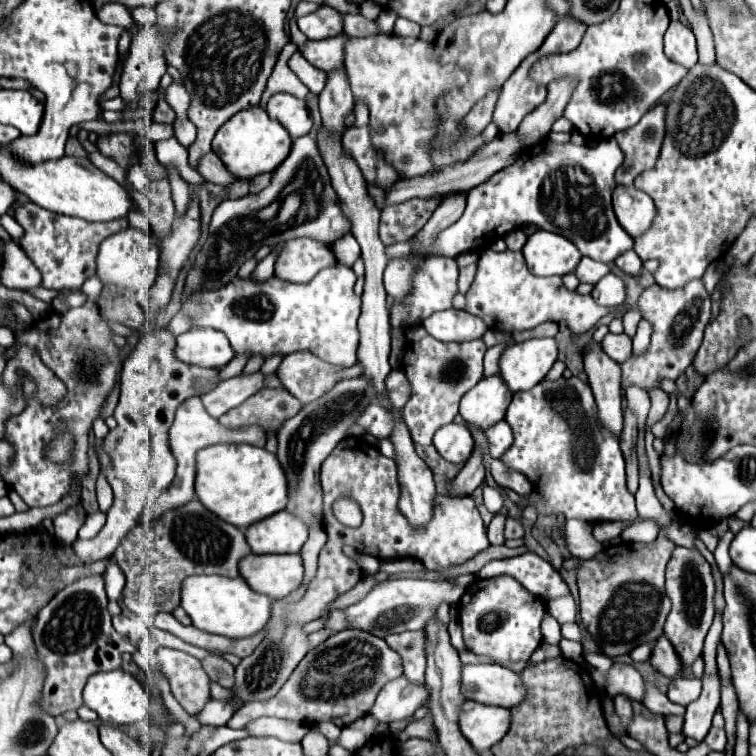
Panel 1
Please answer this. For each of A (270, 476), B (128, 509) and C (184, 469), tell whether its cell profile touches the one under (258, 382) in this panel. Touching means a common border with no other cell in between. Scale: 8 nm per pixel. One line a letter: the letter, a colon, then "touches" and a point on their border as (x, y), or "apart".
A: apart
B: touches (210, 388)
C: touches (206, 409)

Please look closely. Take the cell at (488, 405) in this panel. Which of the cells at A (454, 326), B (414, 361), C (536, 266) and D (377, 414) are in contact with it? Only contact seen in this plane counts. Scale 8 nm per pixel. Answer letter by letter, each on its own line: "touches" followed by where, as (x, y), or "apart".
A: apart
B: touches (466, 392)
C: apart
D: apart

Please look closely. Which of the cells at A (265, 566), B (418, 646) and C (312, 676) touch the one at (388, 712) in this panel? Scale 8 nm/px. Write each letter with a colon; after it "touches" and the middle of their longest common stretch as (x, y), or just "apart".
A: apart
B: touches (412, 682)
C: touches (381, 689)

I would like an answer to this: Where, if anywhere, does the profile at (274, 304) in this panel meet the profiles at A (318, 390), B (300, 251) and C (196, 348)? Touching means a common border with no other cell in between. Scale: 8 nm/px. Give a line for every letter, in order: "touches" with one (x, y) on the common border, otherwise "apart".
A: touches (321, 358)
B: touches (303, 282)
C: touches (220, 331)

